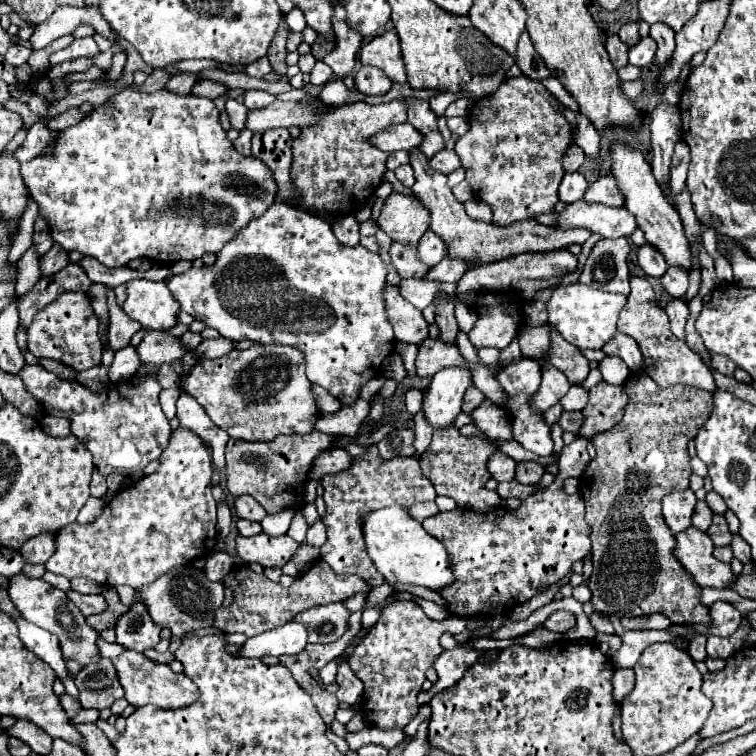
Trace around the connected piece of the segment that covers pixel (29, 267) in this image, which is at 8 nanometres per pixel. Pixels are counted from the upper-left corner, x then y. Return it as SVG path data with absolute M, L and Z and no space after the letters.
M32 245L18 261L18 277L16 277L16 295L32 289L40 279L40 255L36 253L36 245Z

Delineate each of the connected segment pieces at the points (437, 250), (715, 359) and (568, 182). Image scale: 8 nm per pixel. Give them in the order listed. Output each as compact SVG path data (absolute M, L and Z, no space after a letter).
M428 229L428 231L422 235L422 239L418 241L416 253L418 253L418 259L420 259L422 263L428 263L428 265L432 267L432 265L440 263L440 261L446 257L446 247L444 247L442 239L440 239L434 231Z
M712 355L712 367L718 373L728 375L728 377L732 377L734 375L734 369L736 369L736 365L728 357L722 357L722 355Z
M578 171L576 173L566 173L564 179L562 179L562 183L560 183L558 197L564 203L578 201L584 195L586 187L588 187L588 181L586 181L586 177L582 173L578 173Z

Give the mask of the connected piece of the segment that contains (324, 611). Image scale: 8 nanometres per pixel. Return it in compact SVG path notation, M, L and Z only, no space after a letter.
M342 603L312 607L292 617L308 629L308 643L332 643L348 629L348 611Z

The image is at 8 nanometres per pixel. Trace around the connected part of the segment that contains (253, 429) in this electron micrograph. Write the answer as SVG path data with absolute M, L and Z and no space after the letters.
M252 345L246 351L234 349L220 359L200 357L182 387L234 439L272 441L278 435L304 435L314 429L318 419L310 381L304 373L304 357L294 347Z

